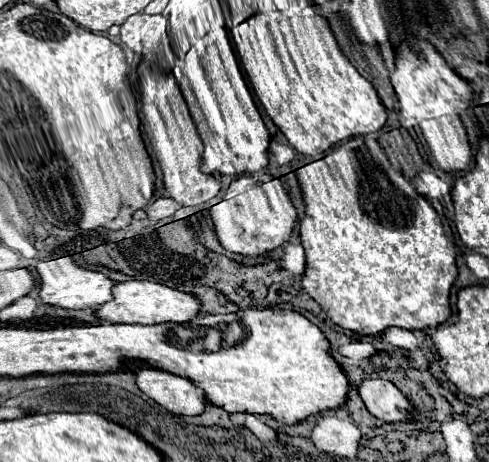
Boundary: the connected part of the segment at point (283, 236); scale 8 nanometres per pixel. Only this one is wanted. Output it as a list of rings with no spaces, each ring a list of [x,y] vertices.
[[[268,173],[244,174],[232,181],[224,199],[210,207],[218,241],[224,249],[248,257],[262,255],[286,243],[296,223],[296,209],[280,179]]]

